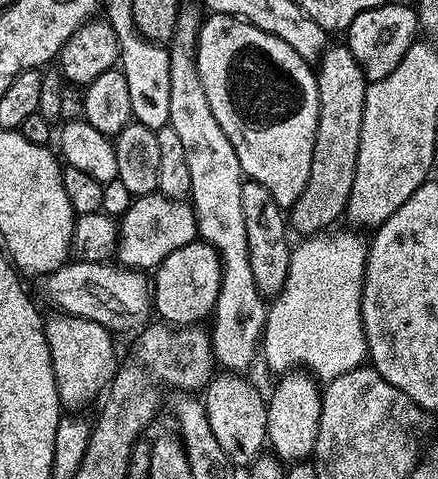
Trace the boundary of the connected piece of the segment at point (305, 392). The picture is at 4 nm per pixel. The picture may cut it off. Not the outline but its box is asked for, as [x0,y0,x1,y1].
[266,370,322,462]

